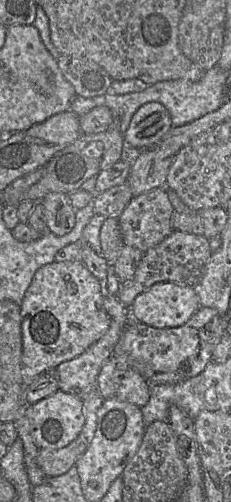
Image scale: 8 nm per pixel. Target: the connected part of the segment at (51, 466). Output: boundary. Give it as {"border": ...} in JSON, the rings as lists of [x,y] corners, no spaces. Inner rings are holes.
{"border":[[[83,404],[83,413],[85,418],[84,426],[78,437],[64,448],[53,450],[47,448],[39,449],[37,464],[44,472],[46,477],[55,477],[66,473],[77,460],[84,454],[92,441],[95,430],[92,430],[92,419],[85,412]]]}

